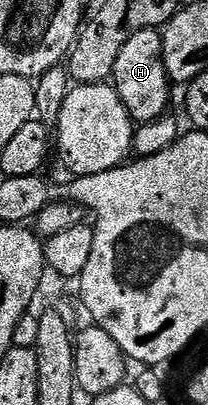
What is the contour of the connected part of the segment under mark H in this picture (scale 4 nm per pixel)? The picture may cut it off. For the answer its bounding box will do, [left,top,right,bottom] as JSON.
[111,29,171,122]

